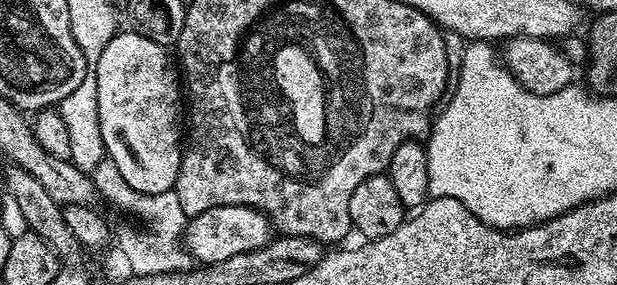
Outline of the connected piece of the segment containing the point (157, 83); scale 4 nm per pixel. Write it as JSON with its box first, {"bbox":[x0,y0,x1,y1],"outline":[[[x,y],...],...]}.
{"bbox":[98,35,182,193],"outline":[[[117,35],[110,39],[106,51],[102,51],[98,66],[100,82],[100,130],[106,150],[106,157],[118,165],[126,181],[144,193],[162,192],[173,188],[180,170],[182,156],[182,129],[172,125],[182,117],[182,85],[172,78],[174,65],[168,62],[169,50],[156,45],[150,39],[139,35],[123,37]]]}

